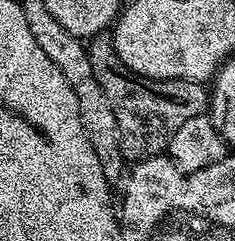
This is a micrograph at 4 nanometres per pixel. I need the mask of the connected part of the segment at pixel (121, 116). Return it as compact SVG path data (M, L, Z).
M108 34L94 35L88 40L87 50L91 69L95 69L95 77L111 105L115 109L115 122L119 125L119 145L126 160L140 161L150 159L152 155L160 155L166 150L175 137L175 132L191 117L199 117L207 111L207 91L202 84L192 83L186 79L144 79L136 75L123 61L119 61L119 53L115 53L115 45Z

